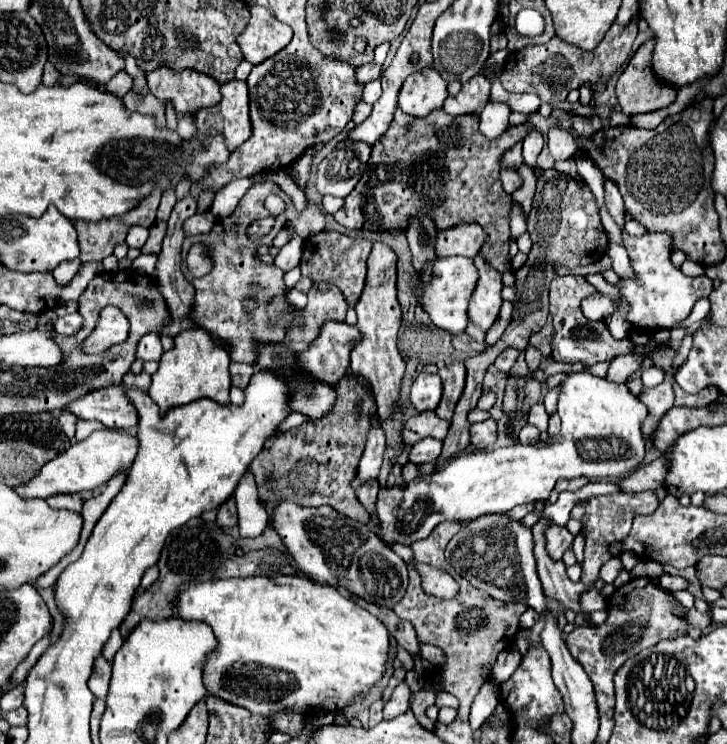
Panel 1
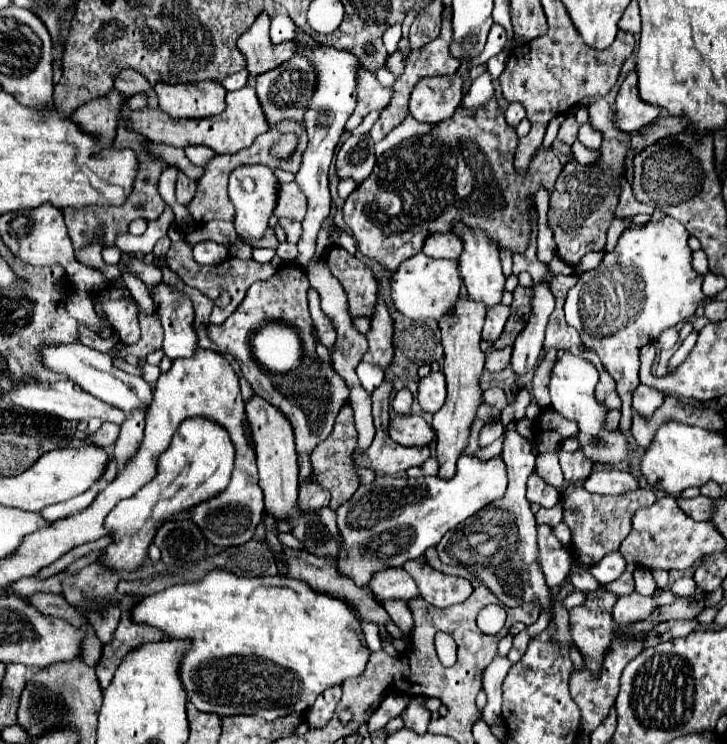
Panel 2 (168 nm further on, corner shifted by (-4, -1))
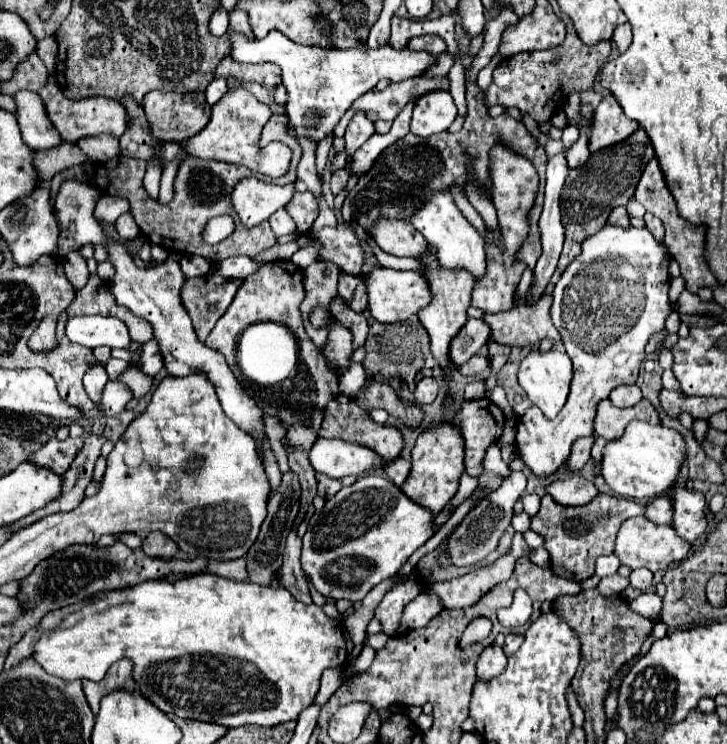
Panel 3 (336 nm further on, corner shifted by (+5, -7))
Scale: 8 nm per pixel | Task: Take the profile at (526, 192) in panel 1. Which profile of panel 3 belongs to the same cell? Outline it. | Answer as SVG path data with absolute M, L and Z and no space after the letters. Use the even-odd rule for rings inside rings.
M542 295L532 307L518 307L504 313L484 313L482 319L490 327L490 339L500 345L534 345L544 337L560 341L556 327L550 321L550 295Z

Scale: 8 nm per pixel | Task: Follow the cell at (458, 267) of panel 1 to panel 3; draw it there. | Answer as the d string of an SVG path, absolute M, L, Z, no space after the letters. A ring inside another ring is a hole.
M372 269L362 275L366 293L368 293L368 309L370 315L378 323L396 323L408 319L412 313L418 313L422 307L430 303L430 287L420 271L394 271L394 269Z

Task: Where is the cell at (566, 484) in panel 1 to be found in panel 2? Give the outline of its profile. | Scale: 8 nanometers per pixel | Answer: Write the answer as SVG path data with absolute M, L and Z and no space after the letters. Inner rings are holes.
M562 449L557 451L561 469L565 475L565 481L569 483L581 483L593 473L593 463L583 453L566 452Z

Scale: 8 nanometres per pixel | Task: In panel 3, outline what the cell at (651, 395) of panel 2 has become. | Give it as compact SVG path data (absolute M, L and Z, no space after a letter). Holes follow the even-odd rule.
M620 385L616 389L612 389L612 395L608 397L616 407L634 407L640 399L640 387L638 385Z

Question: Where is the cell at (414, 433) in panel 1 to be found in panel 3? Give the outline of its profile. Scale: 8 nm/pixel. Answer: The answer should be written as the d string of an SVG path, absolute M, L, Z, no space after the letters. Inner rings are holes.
M336 395L332 401L326 403L324 421L322 421L322 427L318 431L318 437L338 437L338 439L344 439L344 441L350 441L350 443L364 445L364 447L376 451L382 459L388 459L388 461L394 461L402 451L400 431L396 427L376 425L372 421L372 417L364 409L360 409L354 399L350 399L346 395Z

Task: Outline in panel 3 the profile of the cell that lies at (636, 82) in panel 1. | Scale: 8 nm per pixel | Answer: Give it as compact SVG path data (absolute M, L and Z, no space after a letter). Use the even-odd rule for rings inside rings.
M612 95L604 97L602 103L596 107L594 117L592 117L592 127L590 127L590 139L588 147L590 151L600 151L604 147L616 145L630 137L638 129L638 123L628 119Z

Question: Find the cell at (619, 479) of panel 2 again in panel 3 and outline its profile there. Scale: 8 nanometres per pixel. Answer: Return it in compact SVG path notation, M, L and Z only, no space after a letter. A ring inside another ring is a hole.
M568 475L556 479L546 487L546 493L552 495L552 499L560 505L584 505L594 495L598 495L592 481L584 479L582 475Z

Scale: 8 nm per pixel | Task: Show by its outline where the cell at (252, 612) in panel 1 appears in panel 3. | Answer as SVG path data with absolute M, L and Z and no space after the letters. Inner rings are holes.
M196 573L196 575L188 575L182 577L174 583L164 581L164 579L156 579L156 581L144 581L132 587L124 587L124 589L116 589L116 591L106 591L96 595L96 599L88 605L84 605L80 611L70 613L64 617L64 621L52 631L46 633L44 637L38 639L38 643L34 645L34 659L36 663L48 671L50 675L56 675L60 679L72 681L72 679L90 679L90 681L102 681L106 671L110 669L110 665L122 657L130 659L134 669L132 669L132 677L138 683L138 693L144 695L150 703L154 703L162 713L174 713L178 717L184 719L200 719L200 717L208 717L208 723L218 723L224 727L238 727L238 725L262 725L262 727L272 727L272 725L280 725L286 721L296 721L300 711L304 707L308 707L316 693L318 693L318 685L320 685L320 677L322 671L328 667L336 667L336 665L344 665L346 657L340 655L338 651L342 643L336 641L336 621L330 619L318 605L304 605L300 601L296 601L292 595L288 595L288 591L280 589L280 587L262 587L262 585L254 585L248 581L230 581L224 579L220 575L214 573Z

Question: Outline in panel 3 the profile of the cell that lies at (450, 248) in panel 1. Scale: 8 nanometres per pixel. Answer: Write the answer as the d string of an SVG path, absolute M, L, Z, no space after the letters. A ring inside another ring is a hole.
M380 219L370 231L376 245L396 257L420 257L426 253L428 241L404 219Z

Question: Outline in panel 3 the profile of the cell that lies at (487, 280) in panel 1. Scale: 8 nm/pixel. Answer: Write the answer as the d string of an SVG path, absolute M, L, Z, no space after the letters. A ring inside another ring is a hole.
M442 191L436 195L428 195L416 215L412 215L410 223L414 225L416 231L424 235L424 239L438 249L438 261L444 267L456 269L464 267L468 269L474 277L482 277L486 271L486 253L484 253L484 239L482 235L464 219L460 209L456 207L450 191Z

